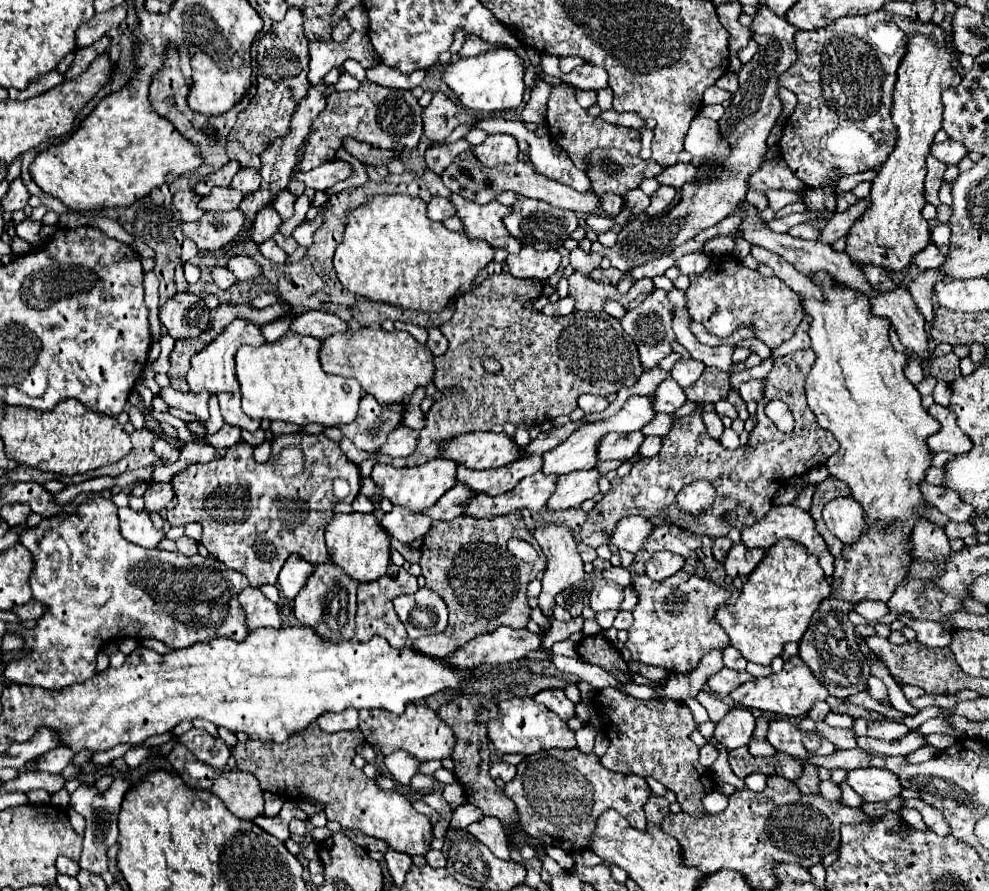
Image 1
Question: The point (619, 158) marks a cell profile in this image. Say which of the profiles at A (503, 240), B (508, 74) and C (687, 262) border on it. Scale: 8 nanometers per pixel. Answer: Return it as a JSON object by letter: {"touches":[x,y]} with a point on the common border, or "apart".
{"A":"apart","B":"apart","C":"apart"}

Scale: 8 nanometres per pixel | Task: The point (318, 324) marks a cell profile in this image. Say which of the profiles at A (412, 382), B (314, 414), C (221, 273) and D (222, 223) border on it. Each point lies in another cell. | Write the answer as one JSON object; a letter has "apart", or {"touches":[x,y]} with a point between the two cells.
{"A":{"touches":[334,333]},"B":{"touches":[305,335]},"C":"apart","D":"apart"}

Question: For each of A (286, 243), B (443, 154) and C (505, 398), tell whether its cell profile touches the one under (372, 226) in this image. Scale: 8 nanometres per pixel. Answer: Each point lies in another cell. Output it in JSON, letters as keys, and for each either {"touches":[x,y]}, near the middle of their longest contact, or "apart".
{"A":"apart","B":"apart","C":{"touches":[463,293]}}

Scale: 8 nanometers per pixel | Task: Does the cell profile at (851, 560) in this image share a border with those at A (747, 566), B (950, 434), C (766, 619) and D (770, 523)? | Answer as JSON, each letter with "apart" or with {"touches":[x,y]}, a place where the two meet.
{"A":"apart","B":{"touches":[934,433]},"C":{"touches":[830,586]},"D":{"touches":[833,568]}}

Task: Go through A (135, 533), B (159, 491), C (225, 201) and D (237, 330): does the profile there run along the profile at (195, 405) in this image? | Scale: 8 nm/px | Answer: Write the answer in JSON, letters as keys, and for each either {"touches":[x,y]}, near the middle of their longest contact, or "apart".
{"A":"apart","B":"apart","C":"apart","D":{"touches":[203,391]}}

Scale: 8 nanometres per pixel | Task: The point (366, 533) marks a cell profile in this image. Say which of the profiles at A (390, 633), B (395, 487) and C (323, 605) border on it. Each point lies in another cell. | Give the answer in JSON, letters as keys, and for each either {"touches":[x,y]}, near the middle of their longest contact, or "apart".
{"A":{"touches":[376,578]},"B":"apart","C":{"touches":[344,570]}}

